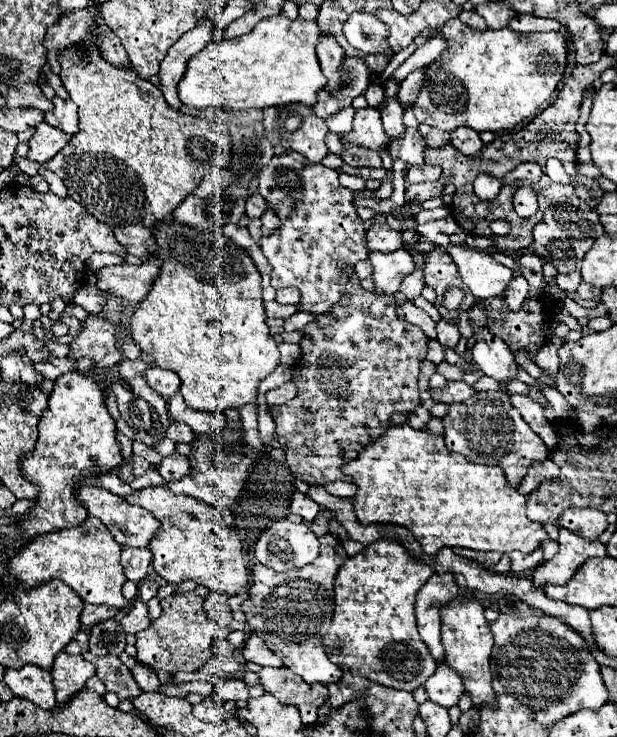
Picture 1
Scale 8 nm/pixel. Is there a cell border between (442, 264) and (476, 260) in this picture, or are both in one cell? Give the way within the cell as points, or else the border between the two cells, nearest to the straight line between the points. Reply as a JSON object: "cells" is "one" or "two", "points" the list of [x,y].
{"cells":"two","points":[[440,247],[446,250],[446,253],[450,255],[452,261],[456,264],[458,273],[463,281],[463,286]]}

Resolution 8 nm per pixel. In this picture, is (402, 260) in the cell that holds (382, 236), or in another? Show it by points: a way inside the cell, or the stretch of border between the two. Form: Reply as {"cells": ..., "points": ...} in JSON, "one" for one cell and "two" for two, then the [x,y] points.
{"cells":"two","points":[[369,254],[374,251],[381,251],[382,253],[393,253],[394,251],[396,251],[396,249],[402,248]]}

